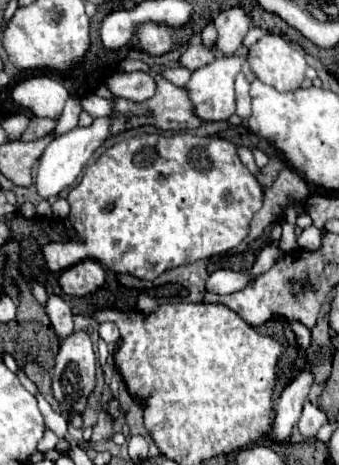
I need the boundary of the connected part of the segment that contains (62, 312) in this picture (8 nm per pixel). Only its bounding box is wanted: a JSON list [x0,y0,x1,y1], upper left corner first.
[45,295,73,339]

